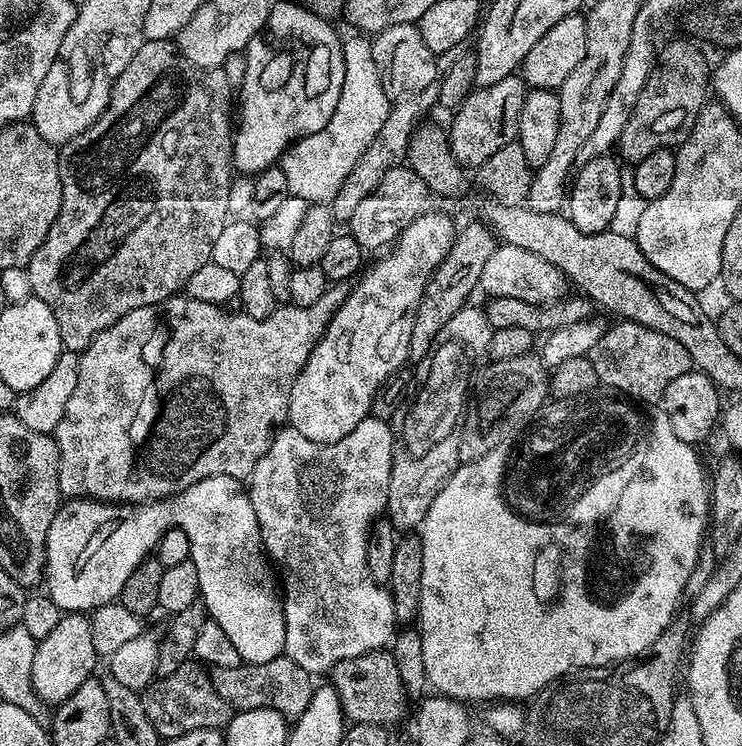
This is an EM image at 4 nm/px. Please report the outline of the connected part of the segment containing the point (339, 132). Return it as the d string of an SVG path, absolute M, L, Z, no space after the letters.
M352 34L342 42L342 46L342 91L334 114L322 130L296 141L280 159L289 195L303 198L309 204L331 203L350 170L376 138L390 110L391 97L378 77L371 39L362 34Z

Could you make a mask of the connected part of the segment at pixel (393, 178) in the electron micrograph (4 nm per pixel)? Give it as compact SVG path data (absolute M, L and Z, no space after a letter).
M399 166L386 171L377 188L359 203L353 217L346 223L347 231L366 250L387 249L398 237L429 207L430 193L426 182L414 174L407 166Z

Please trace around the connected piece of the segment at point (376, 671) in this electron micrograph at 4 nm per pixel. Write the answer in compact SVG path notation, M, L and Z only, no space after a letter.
M380 649L340 662L332 668L328 680L339 696L345 719L351 723L392 726L406 710L404 683L391 651Z

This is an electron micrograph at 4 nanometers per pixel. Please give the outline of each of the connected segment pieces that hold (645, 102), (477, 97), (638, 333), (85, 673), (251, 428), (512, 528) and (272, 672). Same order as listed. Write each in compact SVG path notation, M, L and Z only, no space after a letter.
M673 38L668 41L656 57L656 64L646 78L646 86L642 86L642 94L638 94L638 102L634 102L634 114L630 114L630 122L626 122L626 130L622 130L618 145L618 156L621 161L635 166L639 160L646 158L659 148L675 149L694 130L694 122L704 109L710 96L710 64L708 60L692 44Z
M513 74L502 78L502 82L494 82L494 86L485 88L473 88L472 93L467 96L455 109L452 120L452 128L447 129L448 141L452 147L456 161L465 170L479 169L502 146L513 143L518 134L518 118L522 114L522 102L526 85L519 75Z
M621 319L616 325L605 327L602 338L594 342L587 354L588 361L594 366L600 384L605 389L630 396L646 404L659 405L666 394L666 386L674 378L693 371L694 365L686 346L674 342L670 334L658 334L650 326L642 326L633 320Z
M83 612L61 615L58 626L51 634L46 634L34 650L32 681L38 698L48 706L59 706L82 686L82 682L93 679L98 657L94 650L94 638L90 635L90 619Z
M332 282L329 283L326 294L322 294L322 298L318 298L318 302L313 302L311 306L298 306L291 302L284 302L261 320L250 318L245 312L239 310L227 312L227 307L198 301L187 294L177 294L160 304L130 310L130 314L118 318L114 326L93 336L88 349L80 353L78 382L74 385L74 395L70 397L70 402L66 406L66 414L62 422L58 422L54 433L60 455L58 486L61 497L106 500L122 504L151 504L153 500L165 500L168 496L176 496L180 492L185 492L190 486L194 486L194 482L202 478L229 476L243 481L251 477L254 466L262 458L262 454L266 454L274 433L287 421L290 394L298 374L306 366L314 346L318 346L334 314L342 306L342 302L346 302L352 290L351 283Z
M665 418L660 422L660 433L656 439L654 446L654 457L658 458L658 462L653 462L645 472L644 476L640 476L635 482L630 482L624 491L624 500L620 500L620 508L616 512L616 540L621 540L625 546L641 546L646 550L648 560L648 569L645 570L644 576L640 576L640 584L636 584L636 589L633 590L620 604L616 604L616 608L596 608L596 604L591 604L588 596L584 596L584 567L578 563L578 548L571 536L568 536L561 528L531 528L529 524L520 524L520 520L512 520L512 516L508 516L508 512L504 512L504 504L500 504L500 495L498 494L498 454L491 452L477 460L469 460L461 463L457 471L451 478L444 483L442 490L438 490L438 494L434 498L434 502L430 502L430 510L426 510L426 518L423 524L418 529L418 535L422 542L422 598L420 599L420 614L418 617L418 627L420 629L420 637L422 638L422 658L426 662L426 678L428 684L431 685L439 695L449 696L455 700L462 700L465 702L473 702L472 700L488 700L487 702L528 702L535 697L537 692L541 692L550 682L559 680L561 676L567 676L570 672L575 672L582 668L606 668L615 665L617 662L631 662L637 658L643 657L645 653L651 649L654 641L662 634L662 630L666 630L669 624L672 623L674 617L677 615L680 602L684 595L684 587L689 581L690 574L695 571L695 564L698 562L699 550L706 541L706 533L710 528L710 476L706 471L704 472L704 464L700 461L700 456L695 447L686 442L682 442L678 438L678 434L674 434L674 430L670 426L670 422Z
M289 656L270 658L270 662L261 664L246 664L241 662L238 666L229 668L211 669L210 675L214 682L214 690L226 698L228 705L236 712L269 708L278 710L278 714L295 718L300 716L306 706L310 706L310 698L314 691L313 673L302 670L298 662Z

